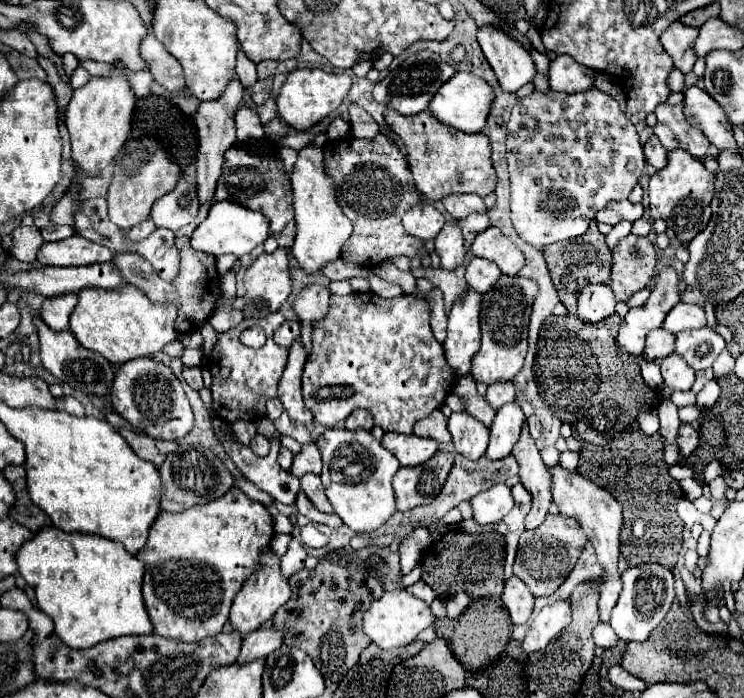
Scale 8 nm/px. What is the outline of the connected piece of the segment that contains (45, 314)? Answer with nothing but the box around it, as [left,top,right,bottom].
[41,295,77,331]

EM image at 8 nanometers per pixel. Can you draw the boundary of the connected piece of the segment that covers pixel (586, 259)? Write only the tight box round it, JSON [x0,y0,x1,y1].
[543,221,611,315]

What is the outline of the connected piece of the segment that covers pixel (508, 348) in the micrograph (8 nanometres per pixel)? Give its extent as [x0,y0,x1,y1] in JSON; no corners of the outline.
[471,275,537,387]

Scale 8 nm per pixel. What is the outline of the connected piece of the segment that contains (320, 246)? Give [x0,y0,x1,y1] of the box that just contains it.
[291,143,353,273]

